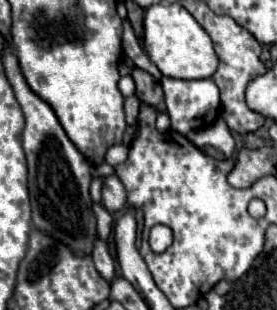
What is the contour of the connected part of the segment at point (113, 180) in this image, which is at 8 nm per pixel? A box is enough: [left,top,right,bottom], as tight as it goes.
[103,176,125,212]

